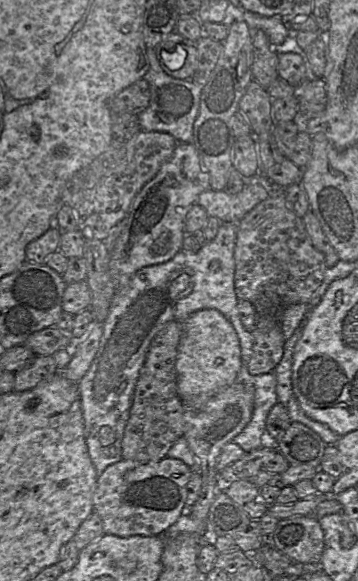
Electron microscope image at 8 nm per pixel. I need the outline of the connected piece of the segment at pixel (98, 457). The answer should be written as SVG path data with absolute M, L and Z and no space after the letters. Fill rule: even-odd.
M222 223L216 237L202 245L199 251L181 249L165 263L141 268L124 286L119 287L113 297L108 317L103 322L103 335L95 359L89 371L78 382L86 444L98 476L107 466L123 459L124 430L130 416L135 386L153 339L167 323L185 322L194 312L203 309L216 309L232 323L240 340L242 359L236 381L251 384L254 388L251 419L233 441L245 452L263 446L261 438L266 431L267 416L278 402L277 380L275 370L259 375L252 375L248 370L253 335L241 321L235 291L234 252L237 232L238 223ZM213 260L220 262L217 271L210 269Z

